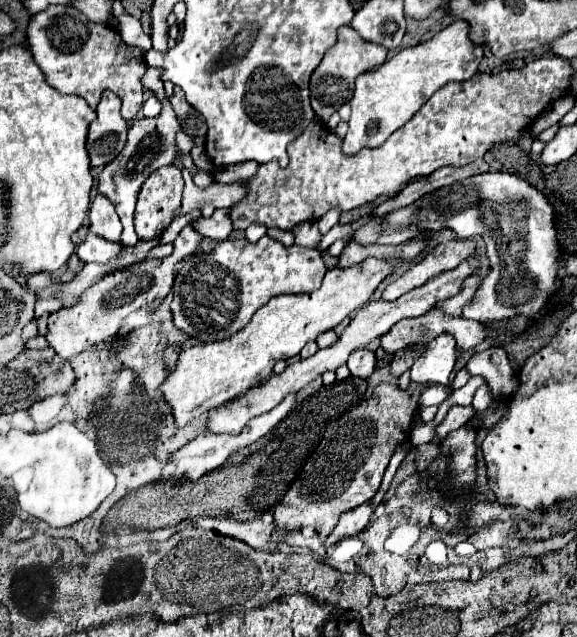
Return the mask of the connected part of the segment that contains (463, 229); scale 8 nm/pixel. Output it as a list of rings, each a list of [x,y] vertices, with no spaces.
[[[490,171],[440,187],[422,205],[394,209],[392,213],[386,213],[380,223],[374,215],[372,221],[358,227],[348,237],[334,241],[328,253],[338,257],[348,241],[356,241],[360,245],[400,245],[422,231],[436,233],[440,229],[452,229],[460,239],[480,235],[486,243],[490,275],[482,281],[480,291],[476,291],[476,299],[464,307],[460,317],[480,323],[510,319],[514,315],[540,317],[558,277],[560,247],[556,241],[554,219],[554,209],[540,191],[530,187],[518,175]]]

